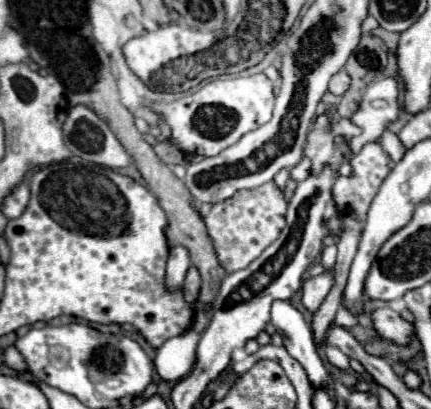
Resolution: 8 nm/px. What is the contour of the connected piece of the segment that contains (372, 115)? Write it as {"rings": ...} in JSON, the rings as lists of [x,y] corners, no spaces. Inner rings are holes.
{"rings":[[[391,76],[375,78],[367,86],[359,102],[359,108],[351,116],[351,122],[361,128],[361,134],[353,136],[347,142],[351,154],[357,154],[363,148],[363,144],[379,142],[389,124],[399,120],[399,112],[401,106],[399,106],[397,80]]]}

